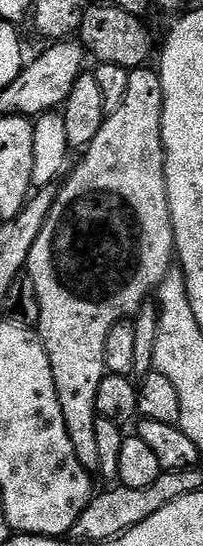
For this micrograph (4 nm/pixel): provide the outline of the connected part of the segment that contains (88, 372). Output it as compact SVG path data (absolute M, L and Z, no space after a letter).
M139 68L131 70L128 76L128 92L124 92L124 104L120 108L109 111L100 128L96 132L96 140L85 147L82 163L69 171L70 179L54 195L54 203L48 212L48 220L44 220L44 228L40 228L40 236L36 236L36 244L32 244L30 259L26 262L26 270L32 276L32 284L36 284L36 296L40 300L40 320L37 324L39 338L48 352L48 360L52 364L52 376L56 380L56 392L60 400L60 408L64 412L64 420L68 428L68 436L72 440L72 448L76 448L76 456L84 469L97 471L100 455L96 449L96 420L99 412L96 408L96 392L100 388L100 380L108 373L104 364L104 340L108 340L108 332L112 324L123 321L127 316L137 314L146 299L157 291L166 273L172 268L176 258L174 248L174 225L168 204L168 188L166 187L166 149L162 143L162 113L164 112L164 92L162 91L162 76L157 69Z

